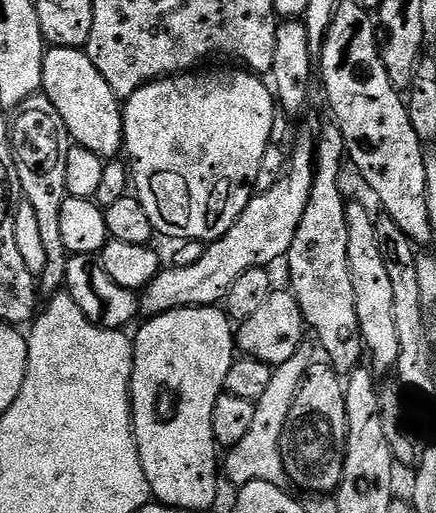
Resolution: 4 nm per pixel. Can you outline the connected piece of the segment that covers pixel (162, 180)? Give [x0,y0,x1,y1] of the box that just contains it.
[122,69,276,241]

